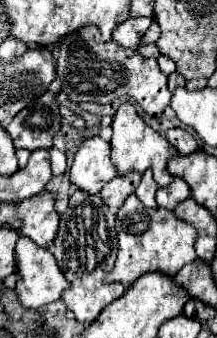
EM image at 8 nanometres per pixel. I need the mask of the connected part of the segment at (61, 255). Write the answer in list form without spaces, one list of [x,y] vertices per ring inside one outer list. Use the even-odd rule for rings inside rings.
[[[77,191],[69,199],[69,209],[65,215],[61,215],[59,233],[53,249],[55,261],[71,285],[67,291],[63,291],[61,299],[73,311],[77,321],[95,321],[109,303],[113,303],[125,293],[125,287],[121,283],[103,283],[117,257],[117,231],[115,215],[109,211],[109,207],[101,201],[99,195],[87,195],[85,191]]]

